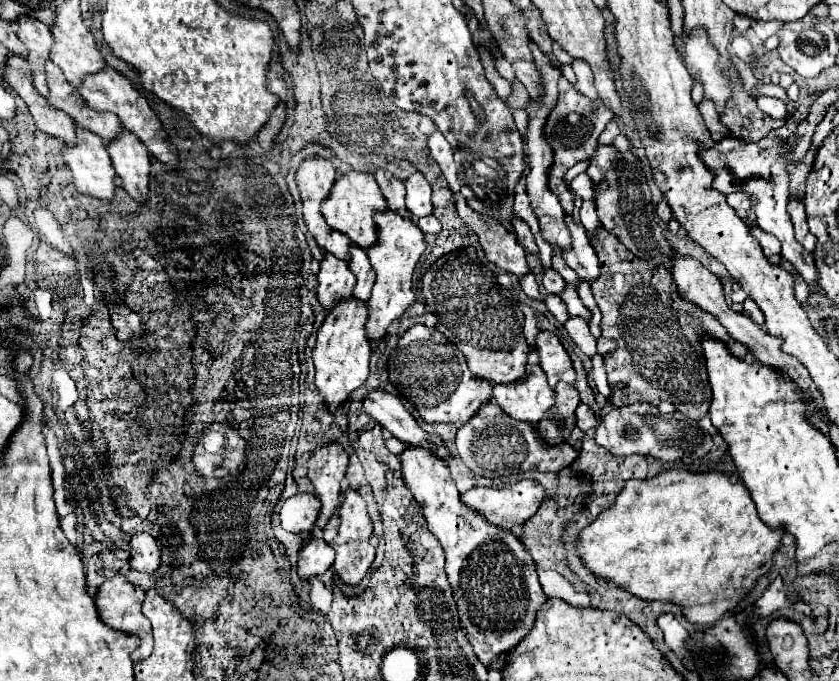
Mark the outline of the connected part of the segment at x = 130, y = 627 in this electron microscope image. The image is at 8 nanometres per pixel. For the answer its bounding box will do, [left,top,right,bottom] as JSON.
[95,575,153,663]

